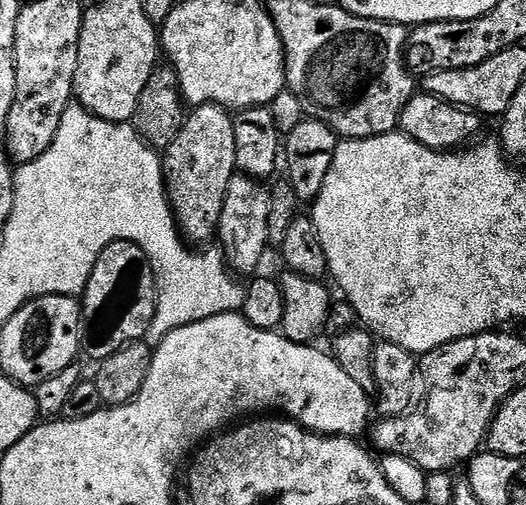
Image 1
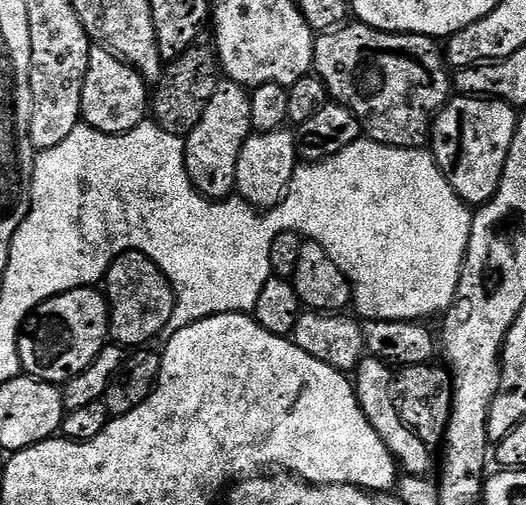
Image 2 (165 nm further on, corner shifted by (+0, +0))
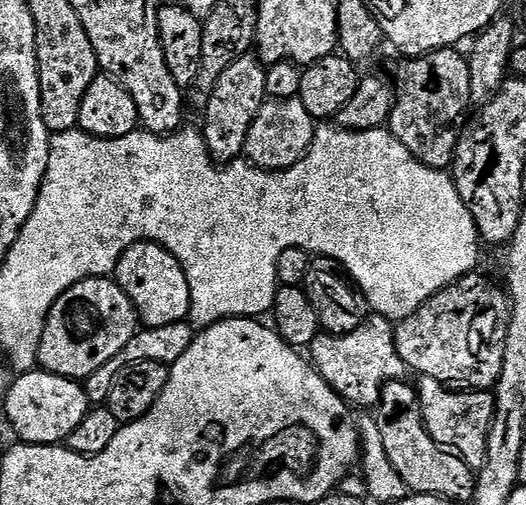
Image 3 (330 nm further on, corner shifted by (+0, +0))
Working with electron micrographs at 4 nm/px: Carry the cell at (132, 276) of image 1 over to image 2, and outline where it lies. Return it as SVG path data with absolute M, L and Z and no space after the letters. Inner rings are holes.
M123 252L121 256L116 257L110 267L106 277L106 295L108 297L108 330L111 339L121 346L129 346L128 344L136 344L132 346L144 346L147 340L152 340L157 335L163 333L166 322L170 322L170 314L174 314L174 306L176 305L176 295L170 286L170 282L158 270L158 266L154 266L154 262L150 262L150 258L146 258L146 254L141 252Z

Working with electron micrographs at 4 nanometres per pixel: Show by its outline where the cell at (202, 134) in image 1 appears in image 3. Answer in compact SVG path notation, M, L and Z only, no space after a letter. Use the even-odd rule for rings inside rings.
M255 55L240 56L238 62L229 66L222 73L222 78L218 78L218 86L214 86L214 94L202 112L204 142L217 165L230 164L244 156L247 134L258 118L267 96L266 68Z

